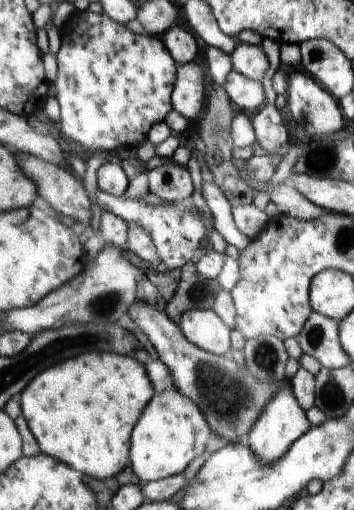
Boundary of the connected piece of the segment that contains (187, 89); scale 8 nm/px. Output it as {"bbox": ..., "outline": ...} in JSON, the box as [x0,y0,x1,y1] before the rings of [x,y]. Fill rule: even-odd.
{"bbox":[171,62,204,121],"outline":[[[191,62],[179,67],[175,93],[171,96],[175,110],[188,121],[196,119],[204,107],[204,73]]]}

